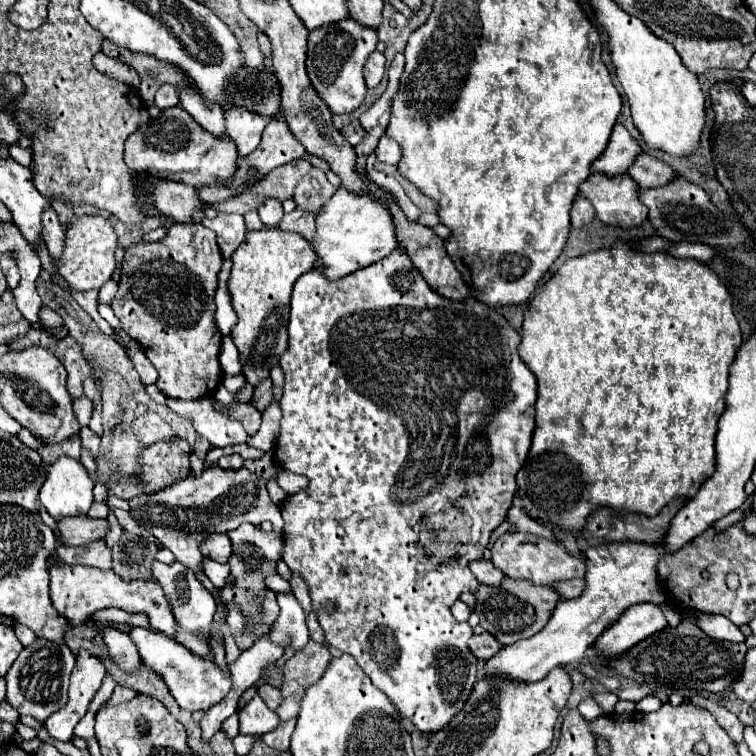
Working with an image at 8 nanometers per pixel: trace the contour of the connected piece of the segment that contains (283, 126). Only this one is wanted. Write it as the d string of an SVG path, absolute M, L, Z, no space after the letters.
M271 118L263 130L263 140L261 140L259 148L253 154L249 154L247 158L241 158L239 174L235 178L231 178L231 182L223 182L221 186L231 188L231 186L249 184L249 182L253 182L253 176L261 178L261 176L269 174L273 168L293 162L293 160L301 158L303 154L305 154L305 146L291 134L287 122L279 120L279 118Z

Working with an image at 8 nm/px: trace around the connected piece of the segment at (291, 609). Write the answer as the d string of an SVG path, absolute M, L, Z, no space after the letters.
M279 592L277 602L281 608L281 614L279 614L279 622L275 624L275 630L271 630L269 638L273 642L291 644L283 656L283 660L287 660L287 658L291 658L291 654L295 654L295 650L301 650L307 644L309 632L305 626L305 610L301 608L301 604L297 602L297 598L293 594Z

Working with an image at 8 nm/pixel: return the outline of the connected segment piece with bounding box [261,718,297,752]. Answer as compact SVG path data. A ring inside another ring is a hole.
M291 718L287 722L281 722L275 730L263 734L261 738L267 742L267 746L283 752L283 750L289 748L289 740L291 740L291 734L295 730L295 724L297 724L297 718Z

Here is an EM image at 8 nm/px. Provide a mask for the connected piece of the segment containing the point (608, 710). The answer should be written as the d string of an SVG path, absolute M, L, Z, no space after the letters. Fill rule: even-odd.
M610 692L596 694L594 697L601 704L601 708L605 714L612 714L616 703L619 701L617 694Z

